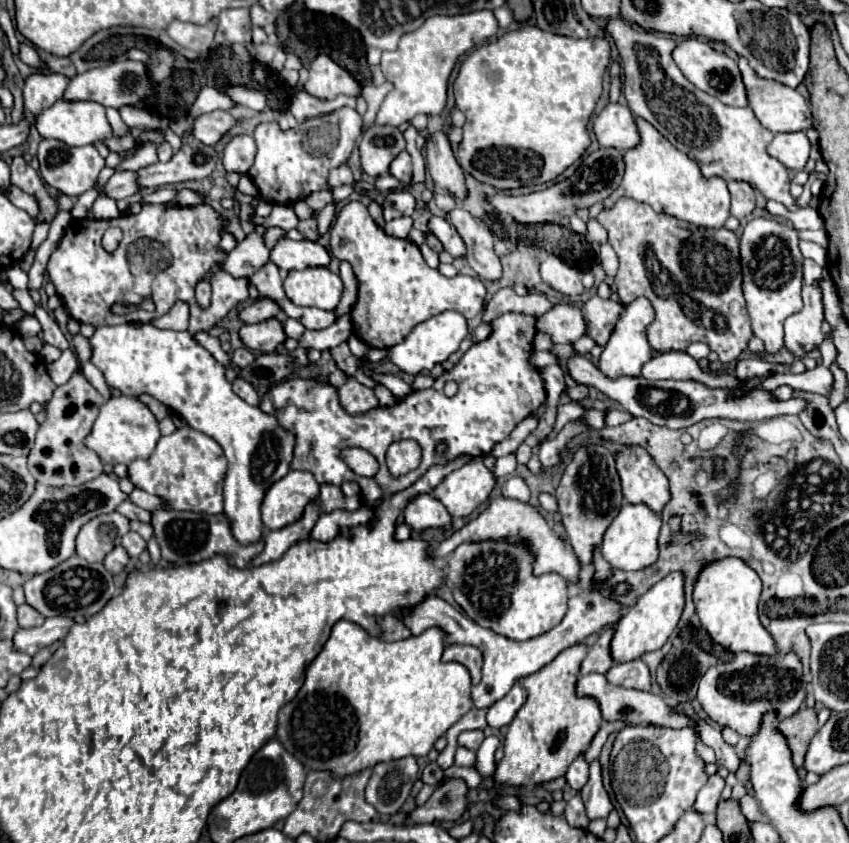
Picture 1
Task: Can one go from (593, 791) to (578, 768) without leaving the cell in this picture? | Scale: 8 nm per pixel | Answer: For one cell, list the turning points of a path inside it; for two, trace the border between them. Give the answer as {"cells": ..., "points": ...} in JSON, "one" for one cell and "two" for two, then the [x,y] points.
{"cells":"two","points":[[578,792],[582,790],[584,786],[586,786],[587,781],[589,780],[589,765]]}

